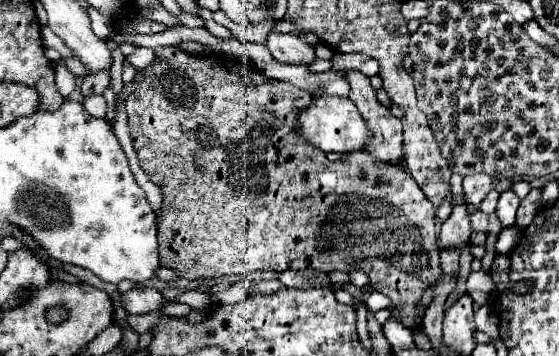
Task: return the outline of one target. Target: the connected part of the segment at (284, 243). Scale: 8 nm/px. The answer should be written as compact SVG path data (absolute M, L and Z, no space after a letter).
M158 48L158 58L146 66L146 78L144 84L140 84L126 100L126 114L128 114L128 128L132 136L134 150L138 154L138 162L142 170L150 176L150 180L162 190L164 200L158 216L158 244L160 244L160 264L166 268L174 268L180 272L182 278L198 280L198 278L218 278L218 276L230 276L230 274L250 274L250 272L284 272L288 268L292 270L320 270L320 272L354 272L362 270L372 276L372 288L382 292L390 298L392 308L400 312L400 322L412 330L422 330L422 318L428 310L428 304L432 302L432 292L436 290L436 280L442 274L440 270L440 248L434 234L434 218L436 210L432 202L424 196L420 186L412 180L412 176L398 164L390 162L378 162L368 150L358 150L350 154L342 154L342 160L330 162L324 152L312 148L300 136L300 122L298 116L308 104L312 104L312 96L306 90L300 90L292 84L272 80L262 76L258 70L248 66L246 62L236 60L222 60L212 56L196 56L186 54L180 48Z

